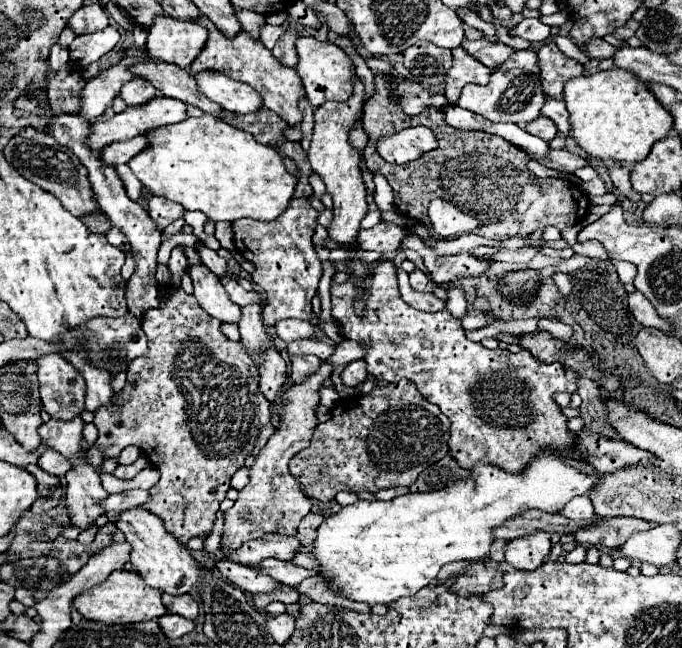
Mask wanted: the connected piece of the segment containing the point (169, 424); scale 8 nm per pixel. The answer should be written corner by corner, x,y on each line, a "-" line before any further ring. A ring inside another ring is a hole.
163,289
163,307
159,309
151,309
143,315
143,331
149,339
149,351
141,357
137,357
129,369
127,369
127,385
123,391
119,391
113,399
111,405
107,407
99,407
99,411
95,411
95,427
99,429
99,439
97,439
97,445
99,447
105,447
105,455
107,457
117,457
125,447
129,445
135,445
135,447
141,447
143,455
149,459
149,463
153,467
157,467
161,471
161,479
155,487
149,489
149,495
151,499
145,503
147,509
161,517
163,519
165,528
171,535
175,535
179,539
179,543
187,543
191,537
207,537
213,529
213,523
215,523
215,515
219,511
219,503
225,499
225,493
229,491
229,481
233,477
233,473
237,469
243,467
243,461
245,457
251,453
251,449
255,447
255,441
257,441
257,435
259,435
259,427
263,427
265,423
271,421
271,411
269,411
269,401
263,397
263,393
259,391
259,373
257,373
257,367
255,367
255,361
251,359
251,355
247,353
247,347
243,347
243,343
235,343
235,341
229,341
223,333
221,333
221,321
219,319
213,319
211,315
207,315
197,299
193,295
187,295
183,289
177,289
177,291
171,291
171,289

